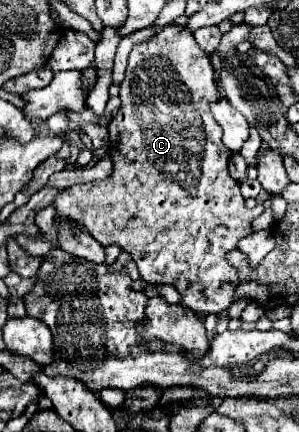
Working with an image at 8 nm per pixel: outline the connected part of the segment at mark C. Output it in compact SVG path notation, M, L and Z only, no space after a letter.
M169 24L157 36L153 36L149 42L145 42L141 46L135 46L131 50L129 66L127 66L125 80L121 82L119 98L121 98L121 108L119 108L117 116L109 122L109 156L111 156L113 166L115 166L113 176L109 176L105 180L99 180L99 182L91 182L91 184L77 184L77 186L71 186L71 188L63 190L55 198L57 214L59 216L77 216L79 222L83 224L83 230L87 234L91 234L93 238L97 238L97 242L121 246L125 252L131 254L131 260L137 264L139 274L147 284L173 284L183 294L183 304L189 306L191 310L201 312L201 314L225 312L233 304L235 288L237 288L237 282L239 282L237 270L233 270L233 266L229 264L227 254L237 248L237 242L243 236L251 234L251 222L255 220L255 216L259 212L249 210L245 206L245 200L239 192L239 182L235 182L227 172L227 160L229 160L231 152L221 140L221 126L217 126L213 114L209 114L209 104L213 104L215 98L221 98L221 92L219 92L219 88L215 84L215 76L213 76L213 66L211 66L207 54L197 46L191 32Z

